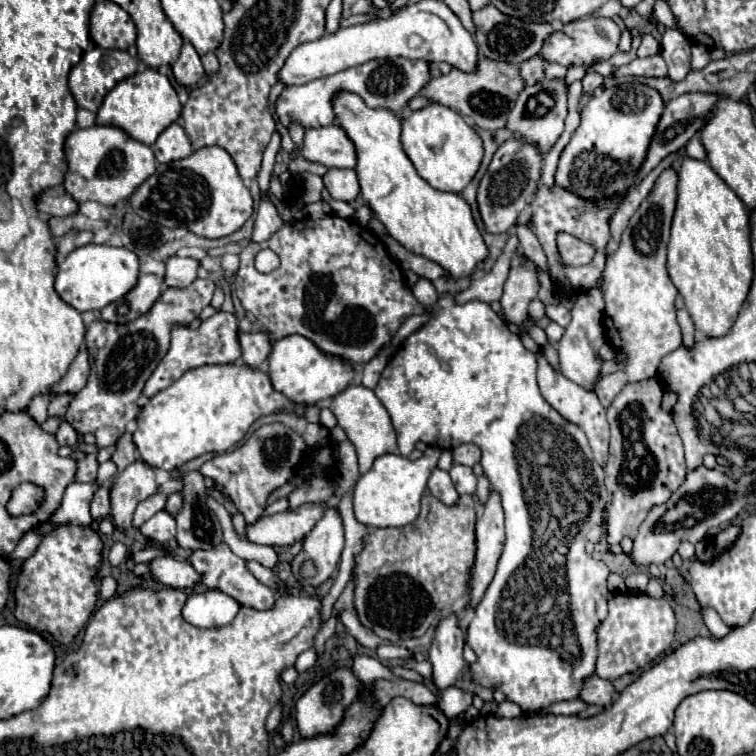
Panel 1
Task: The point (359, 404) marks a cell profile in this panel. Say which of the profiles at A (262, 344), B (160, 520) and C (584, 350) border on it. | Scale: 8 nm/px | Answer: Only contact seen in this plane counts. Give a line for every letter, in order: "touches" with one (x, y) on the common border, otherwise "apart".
A: apart
B: apart
C: apart

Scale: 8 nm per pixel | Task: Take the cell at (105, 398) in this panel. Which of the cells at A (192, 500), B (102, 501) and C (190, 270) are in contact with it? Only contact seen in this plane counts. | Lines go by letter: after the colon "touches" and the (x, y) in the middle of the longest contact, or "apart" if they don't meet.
A: apart
B: apart
C: touches (181, 287)

